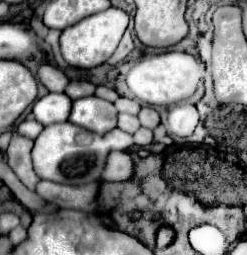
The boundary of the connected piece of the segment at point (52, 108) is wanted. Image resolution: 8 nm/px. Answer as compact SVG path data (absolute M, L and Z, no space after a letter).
M47 93L33 105L33 115L41 125L67 121L71 111L71 99L65 93Z

